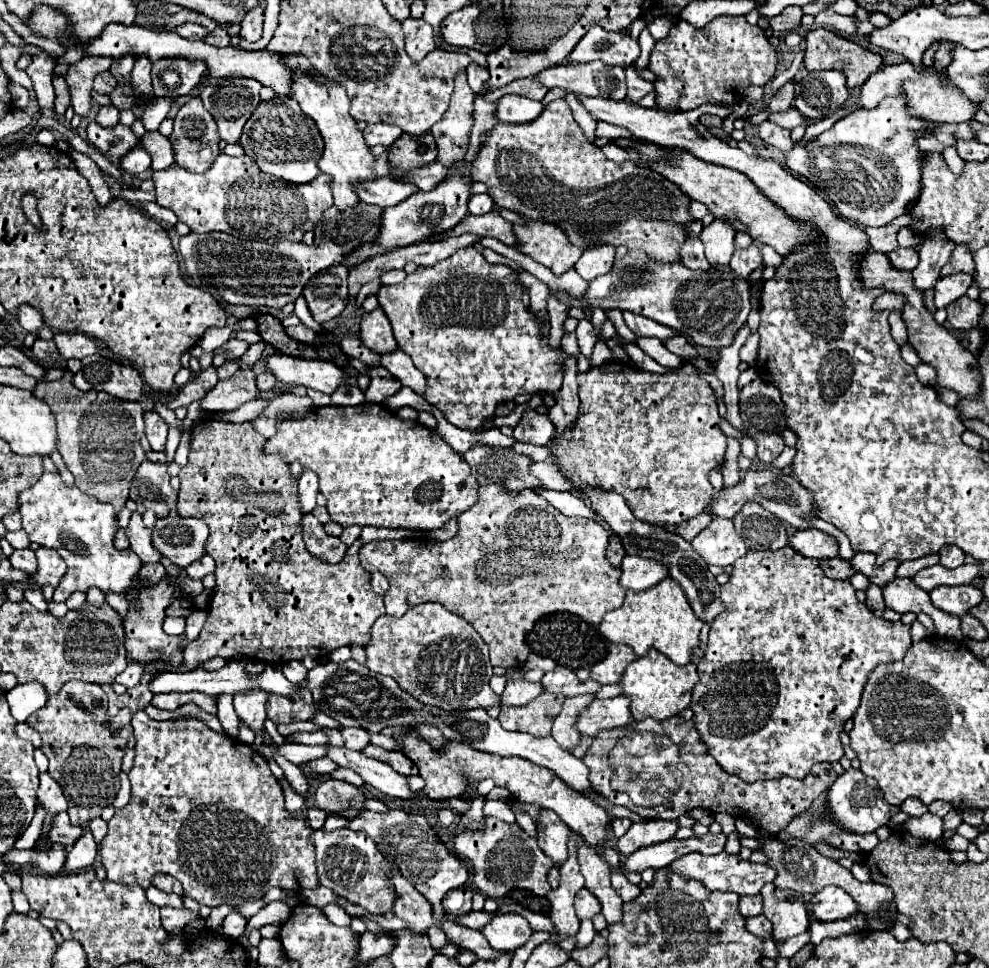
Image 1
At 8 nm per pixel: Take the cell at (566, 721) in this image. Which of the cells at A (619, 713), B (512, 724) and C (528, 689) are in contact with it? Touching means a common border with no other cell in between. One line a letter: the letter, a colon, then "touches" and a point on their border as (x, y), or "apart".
A: touches (579, 713)
B: touches (556, 716)
C: apart

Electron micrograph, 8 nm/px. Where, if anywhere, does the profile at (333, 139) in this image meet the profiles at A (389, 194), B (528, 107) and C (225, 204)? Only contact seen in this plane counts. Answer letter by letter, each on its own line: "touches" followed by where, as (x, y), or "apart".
A: touches (362, 183)
B: apart
C: touches (330, 185)

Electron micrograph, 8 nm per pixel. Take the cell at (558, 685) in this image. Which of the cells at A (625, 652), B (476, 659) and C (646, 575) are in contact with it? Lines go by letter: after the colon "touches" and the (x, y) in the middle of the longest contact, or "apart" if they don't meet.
A: touches (595, 680)
B: apart
C: apart

